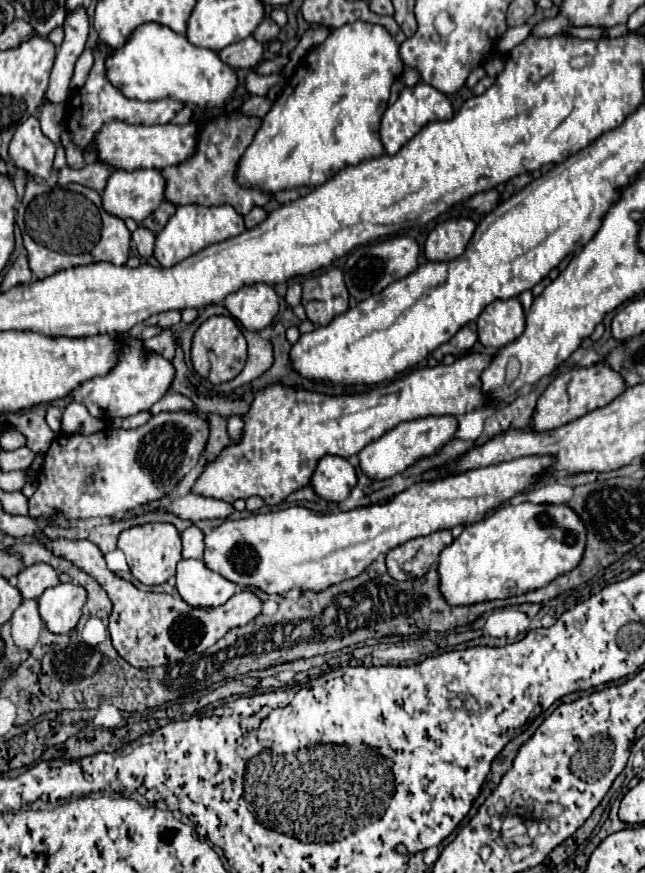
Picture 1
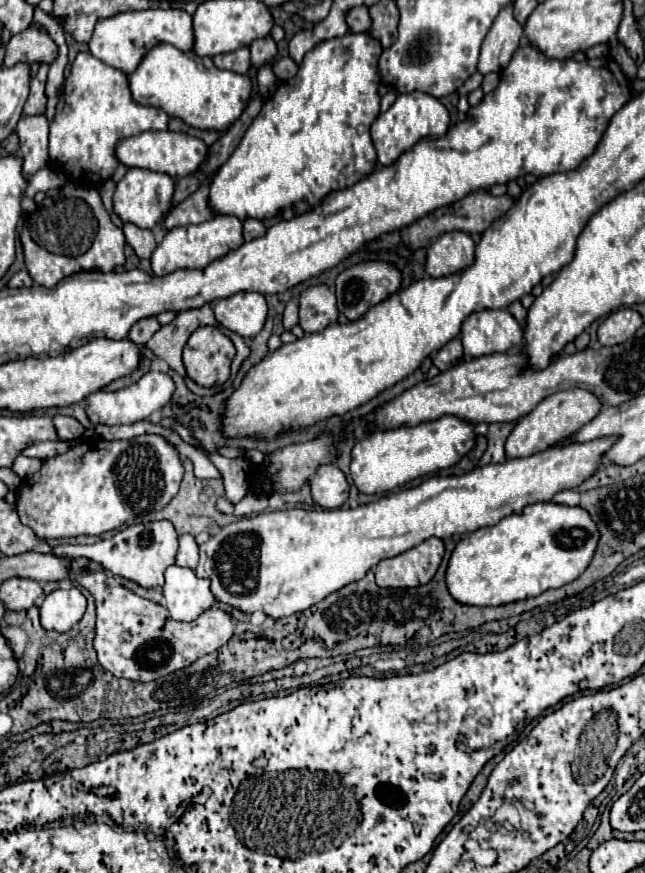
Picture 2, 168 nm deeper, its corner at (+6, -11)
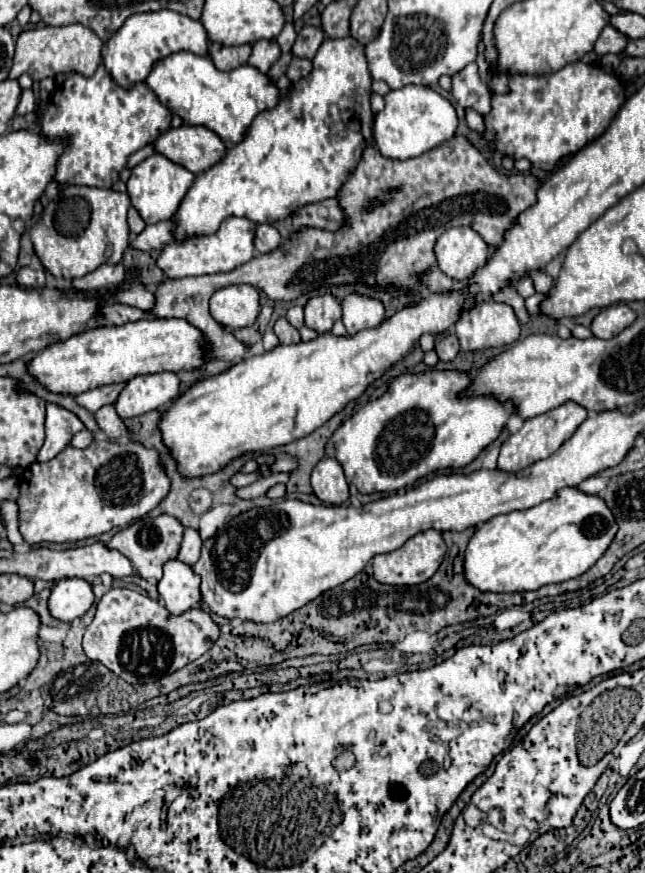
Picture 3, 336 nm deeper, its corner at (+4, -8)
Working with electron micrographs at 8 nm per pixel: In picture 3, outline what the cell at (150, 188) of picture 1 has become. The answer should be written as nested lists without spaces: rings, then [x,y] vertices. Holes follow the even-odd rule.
[[[153,154],[131,170],[131,176],[127,180],[127,194],[129,194],[131,206],[141,214],[145,224],[157,224],[165,218],[171,218],[177,212],[193,180],[195,180],[195,174],[185,170],[183,166],[173,164],[161,154]]]

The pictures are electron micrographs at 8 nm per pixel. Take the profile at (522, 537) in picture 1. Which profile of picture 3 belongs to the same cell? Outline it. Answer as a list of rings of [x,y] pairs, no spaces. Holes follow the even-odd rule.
[[[563,488],[555,494],[555,498],[545,500],[529,510],[499,514],[483,522],[475,530],[465,550],[465,580],[481,592],[527,592],[537,590],[545,584],[565,582],[587,572],[609,548],[615,532],[617,522],[599,496],[583,494],[577,488]]]

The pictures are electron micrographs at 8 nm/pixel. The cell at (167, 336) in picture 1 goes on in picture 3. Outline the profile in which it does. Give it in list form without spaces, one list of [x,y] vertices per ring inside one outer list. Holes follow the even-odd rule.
[[[121,384],[99,386],[99,388],[95,388],[95,390],[89,390],[89,392],[79,394],[75,400],[77,400],[79,406],[87,408],[89,412],[95,412],[95,410],[99,410],[99,408],[105,406],[105,404],[115,404],[117,394],[119,394],[119,390],[121,390],[119,386],[121,386]]]

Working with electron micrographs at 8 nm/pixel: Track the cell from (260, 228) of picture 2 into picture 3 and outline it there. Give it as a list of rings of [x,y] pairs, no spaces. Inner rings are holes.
[[[257,224],[255,228],[255,250],[259,254],[269,254],[281,244],[279,232],[269,224]]]

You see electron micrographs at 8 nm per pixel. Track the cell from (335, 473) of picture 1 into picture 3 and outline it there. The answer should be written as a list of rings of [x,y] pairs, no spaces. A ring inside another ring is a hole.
[[[323,458],[311,474],[315,496],[325,504],[343,504],[349,498],[349,484],[335,458]]]

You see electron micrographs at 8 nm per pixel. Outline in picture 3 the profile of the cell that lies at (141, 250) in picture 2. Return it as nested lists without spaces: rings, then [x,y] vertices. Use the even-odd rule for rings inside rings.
[[[129,210],[129,218],[127,218],[127,222],[129,222],[129,230],[133,232],[133,234],[141,234],[143,230],[145,230],[145,222],[141,220],[141,216],[137,214],[137,210]]]

